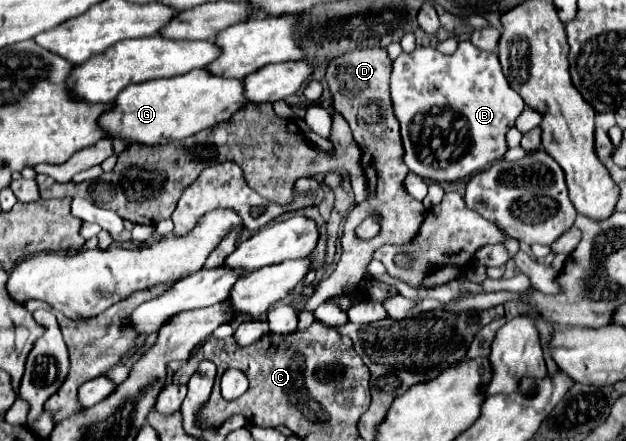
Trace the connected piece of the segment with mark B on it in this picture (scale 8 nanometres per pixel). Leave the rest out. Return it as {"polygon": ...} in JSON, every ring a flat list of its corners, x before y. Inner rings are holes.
{"polygon":[[468,39,460,41,456,53,452,55,442,55,432,47,418,47,414,53,402,53,394,61,390,93,394,101,394,113,402,125,402,141,406,151,404,163,410,167,410,171,436,183,466,179,500,159,506,153,506,133,514,127,516,117,524,109,524,101,504,79,498,55,474,47],[428,145,432,145,434,149,440,145,440,151,426,151]]}

